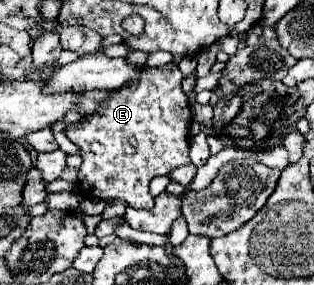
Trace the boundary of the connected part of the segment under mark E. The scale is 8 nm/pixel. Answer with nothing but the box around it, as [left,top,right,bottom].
[66,62,192,208]

